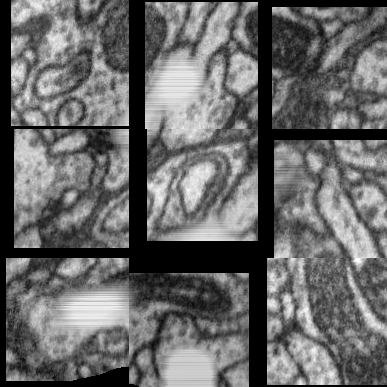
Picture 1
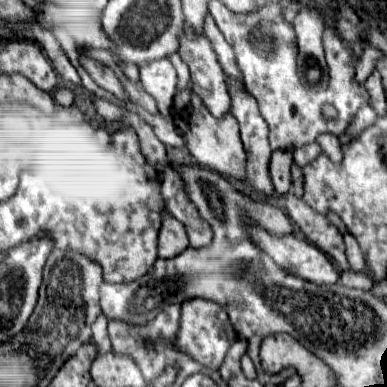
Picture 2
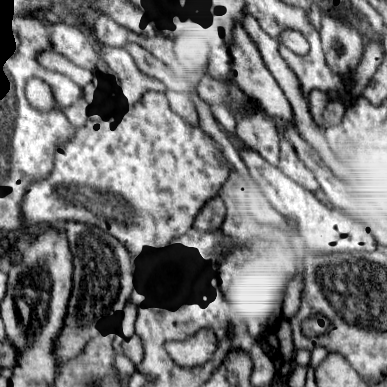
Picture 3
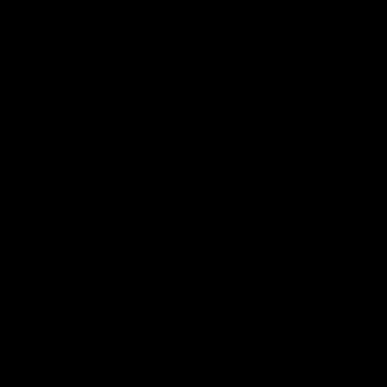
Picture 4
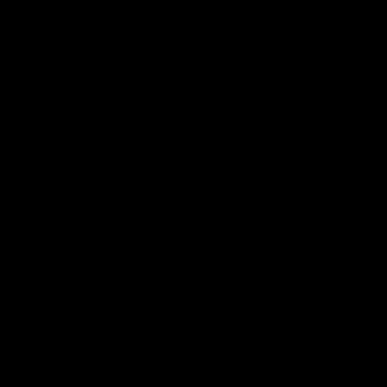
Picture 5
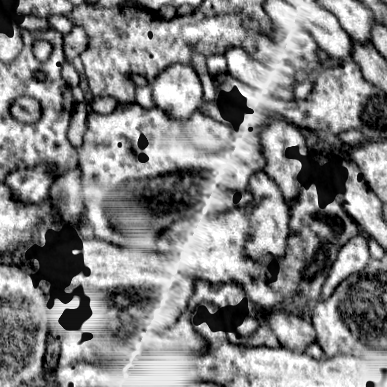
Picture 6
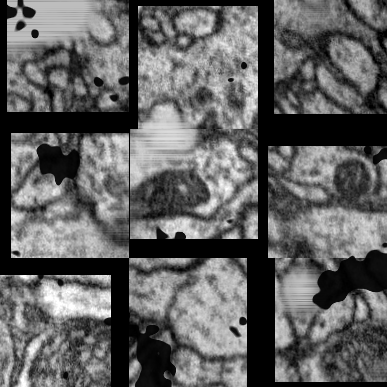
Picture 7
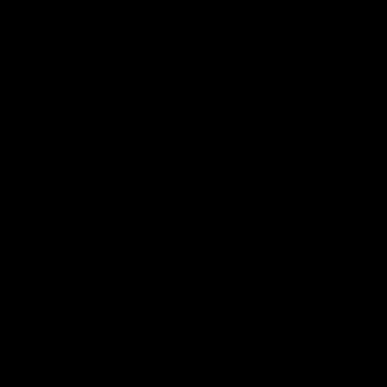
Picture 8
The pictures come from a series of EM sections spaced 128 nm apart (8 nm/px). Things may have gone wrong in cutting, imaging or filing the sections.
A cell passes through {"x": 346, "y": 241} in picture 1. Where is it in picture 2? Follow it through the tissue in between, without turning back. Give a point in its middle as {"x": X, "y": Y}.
{"x": 2, "y": 306}

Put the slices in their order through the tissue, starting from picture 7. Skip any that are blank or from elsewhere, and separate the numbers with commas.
7, 6, 3, 2, 1

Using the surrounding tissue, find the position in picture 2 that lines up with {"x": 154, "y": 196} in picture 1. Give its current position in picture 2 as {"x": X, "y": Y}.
{"x": 250, "y": 214}

